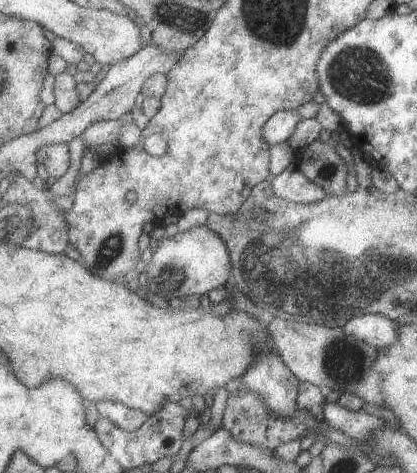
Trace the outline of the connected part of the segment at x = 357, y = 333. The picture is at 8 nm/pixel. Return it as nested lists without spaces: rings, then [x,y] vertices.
[[[363,314],[352,316],[343,331],[349,337],[371,345],[377,350],[388,348],[397,339],[397,323],[384,315]]]

